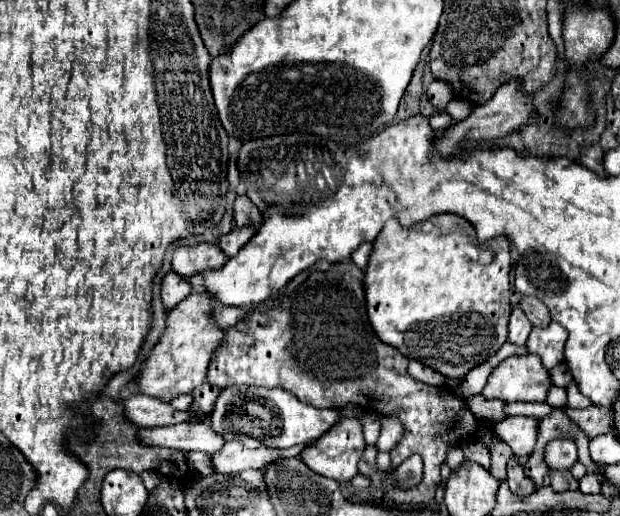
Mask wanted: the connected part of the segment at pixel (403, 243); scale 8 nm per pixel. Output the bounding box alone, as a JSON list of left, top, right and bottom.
[365,214,511,378]

